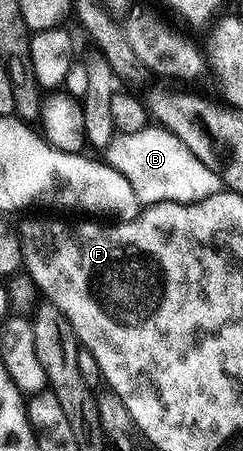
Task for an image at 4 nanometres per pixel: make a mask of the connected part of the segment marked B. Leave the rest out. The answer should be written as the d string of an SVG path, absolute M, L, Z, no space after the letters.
M148 126L144 130L136 130L136 134L117 133L112 152L115 152L112 157L115 170L128 178L132 190L136 190L139 205L149 206L165 200L191 204L223 191L224 185L218 174L200 162L184 142L161 126Z

